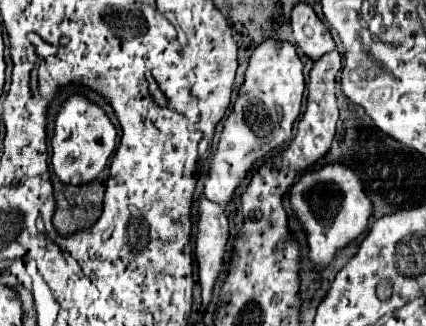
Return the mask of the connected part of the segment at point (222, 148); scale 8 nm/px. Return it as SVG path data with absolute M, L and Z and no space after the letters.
M265 40L255 48L249 58L245 82L225 120L217 154L211 158L211 170L205 182L205 196L211 202L227 206L235 188L249 176L253 164L293 138L293 124L301 114L304 91L303 64L293 44Z

